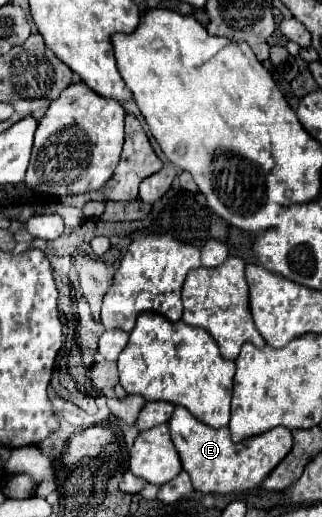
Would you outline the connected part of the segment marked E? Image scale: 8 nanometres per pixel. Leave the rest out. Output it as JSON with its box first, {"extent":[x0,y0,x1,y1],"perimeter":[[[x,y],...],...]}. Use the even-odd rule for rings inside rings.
{"extent":[168,407,292,493],"perimeter":[[[176,407],[168,425],[182,459],[182,469],[190,475],[194,489],[202,493],[238,493],[254,489],[292,449],[292,433],[286,427],[274,427],[258,437],[232,443],[228,427],[212,429],[194,419],[186,407]]]}

